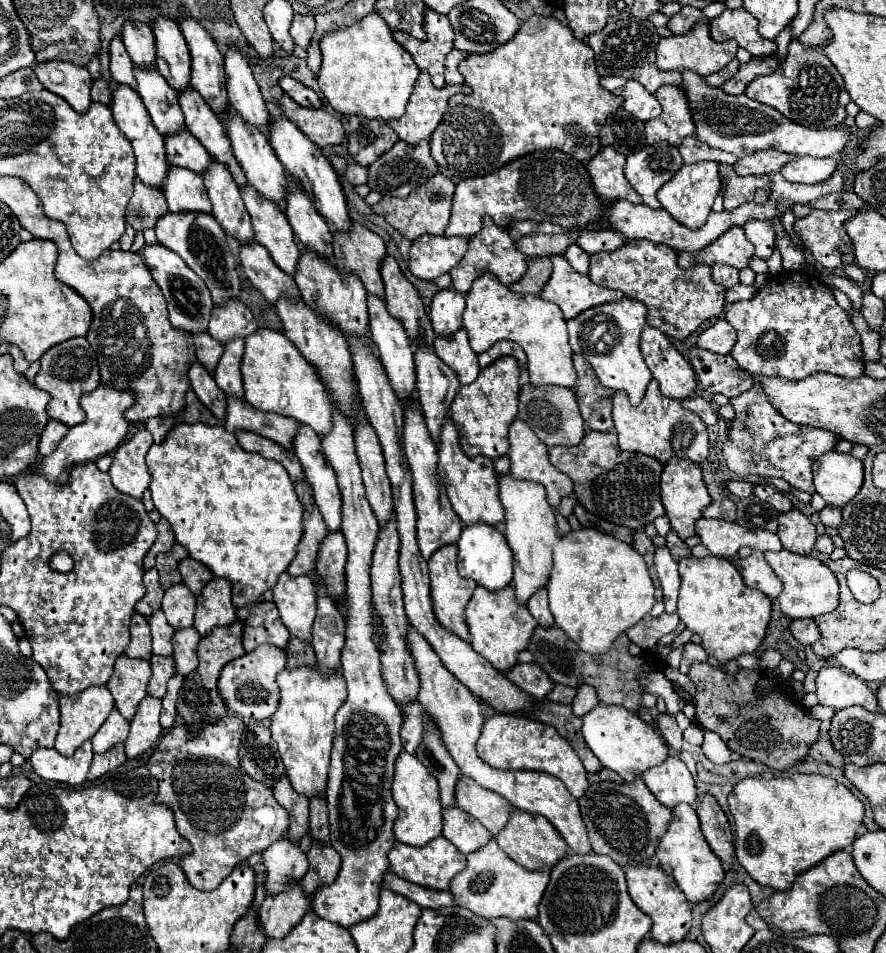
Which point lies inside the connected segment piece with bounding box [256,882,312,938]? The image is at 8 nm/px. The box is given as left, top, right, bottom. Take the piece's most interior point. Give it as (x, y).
(277, 915)

